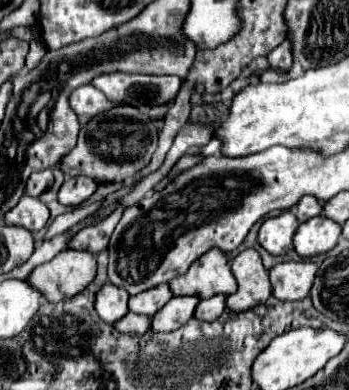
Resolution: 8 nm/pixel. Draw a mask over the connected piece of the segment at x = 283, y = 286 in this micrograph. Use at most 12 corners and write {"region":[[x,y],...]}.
{"region":[[281,262],[269,270],[273,296],[303,300],[317,264]]}

